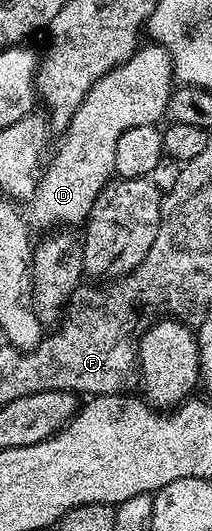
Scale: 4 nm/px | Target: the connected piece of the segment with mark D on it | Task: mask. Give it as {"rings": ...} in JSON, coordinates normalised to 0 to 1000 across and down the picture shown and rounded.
{"rings":[[[703,79],[703,85],[651,89],[599,117],[580,117],[557,128],[528,128],[401,179],[401,188],[373,207],[325,228],[316,254],[325,266],[269,286],[269,296],[208,318],[189,345],[146,379],[156,390],[151,420],[160,422],[278,422],[259,426],[377,424],[415,409],[439,382],[476,369],[476,360],[514,345],[542,324],[542,275],[561,260],[599,245],[637,237],[693,237],[741,234],[755,218],[783,217],[797,200],[797,181],[825,164],[825,137],[816,134],[816,111],[797,107],[797,98],[764,83]]]}

